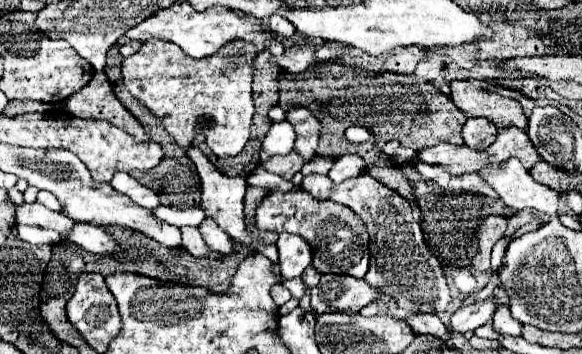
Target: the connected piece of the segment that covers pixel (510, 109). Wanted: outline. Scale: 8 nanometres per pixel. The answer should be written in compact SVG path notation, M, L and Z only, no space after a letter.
M452 81L450 91L454 105L466 115L486 117L496 123L496 127L526 127L526 115L516 99L508 99L486 89L476 89L470 81Z

